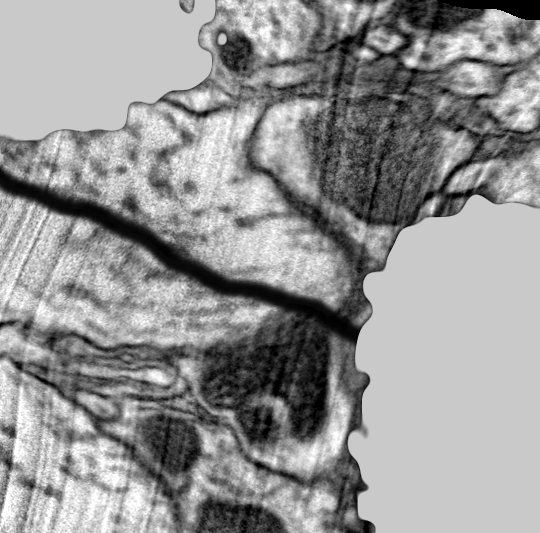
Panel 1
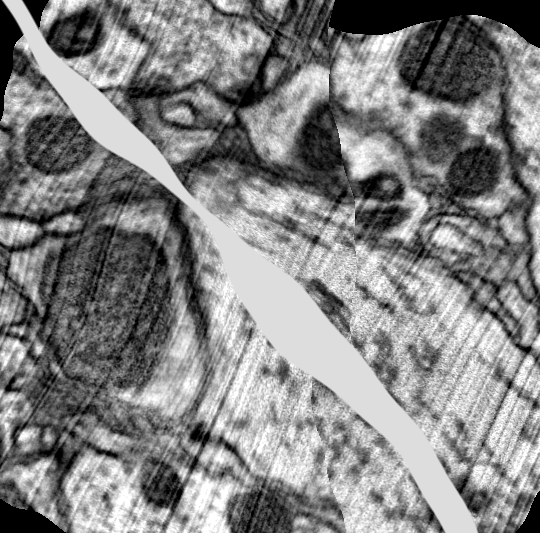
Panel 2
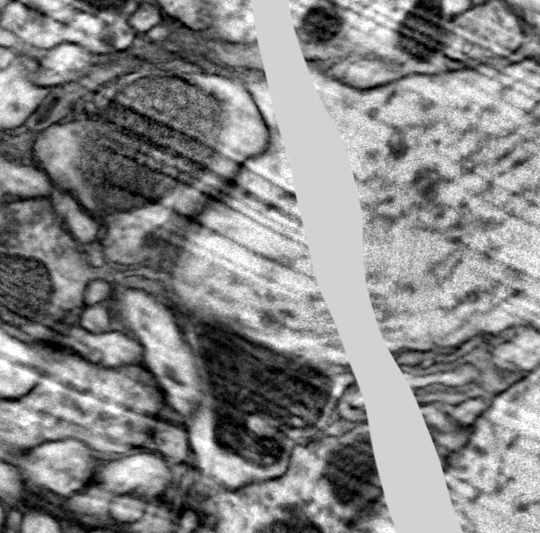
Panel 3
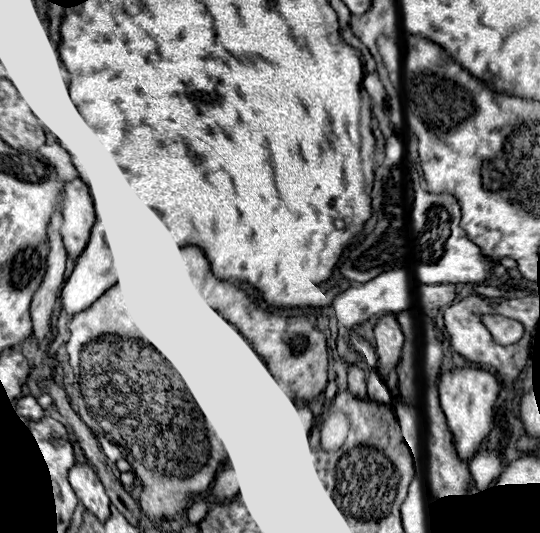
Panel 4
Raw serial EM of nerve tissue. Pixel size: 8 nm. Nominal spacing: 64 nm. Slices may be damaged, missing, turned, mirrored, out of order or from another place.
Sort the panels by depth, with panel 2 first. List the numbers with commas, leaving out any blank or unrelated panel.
2, 1, 3, 4

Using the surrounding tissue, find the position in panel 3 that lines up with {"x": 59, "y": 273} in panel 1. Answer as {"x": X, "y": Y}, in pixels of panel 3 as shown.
{"x": 489, "y": 280}

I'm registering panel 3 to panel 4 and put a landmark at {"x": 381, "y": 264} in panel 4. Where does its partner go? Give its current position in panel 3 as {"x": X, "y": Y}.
{"x": 209, "y": 352}

